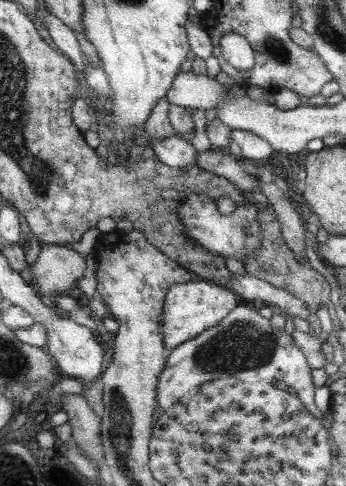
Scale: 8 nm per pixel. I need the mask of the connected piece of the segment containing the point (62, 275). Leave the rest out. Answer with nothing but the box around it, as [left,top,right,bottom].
[26,243,85,299]

